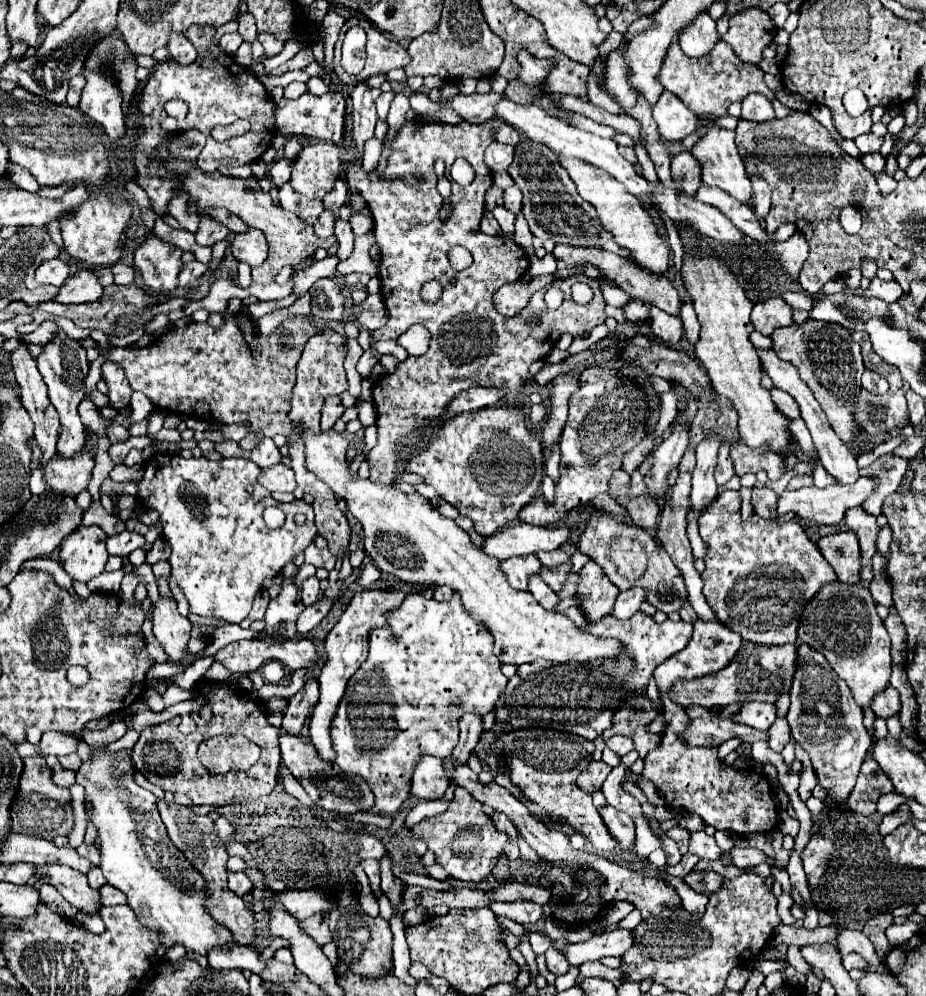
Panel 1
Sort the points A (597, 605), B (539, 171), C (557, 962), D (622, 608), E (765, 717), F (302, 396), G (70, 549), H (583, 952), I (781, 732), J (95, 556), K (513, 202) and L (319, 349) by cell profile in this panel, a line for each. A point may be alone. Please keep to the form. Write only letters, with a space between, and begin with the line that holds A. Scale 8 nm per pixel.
A
B
C
D
E
F L
G J
H
I
K

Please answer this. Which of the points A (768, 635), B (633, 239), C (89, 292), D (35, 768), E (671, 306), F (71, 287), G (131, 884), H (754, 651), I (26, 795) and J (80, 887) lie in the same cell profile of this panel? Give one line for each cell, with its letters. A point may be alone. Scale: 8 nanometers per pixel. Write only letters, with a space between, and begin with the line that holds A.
A
B
C F
D I
E
G
H
J

